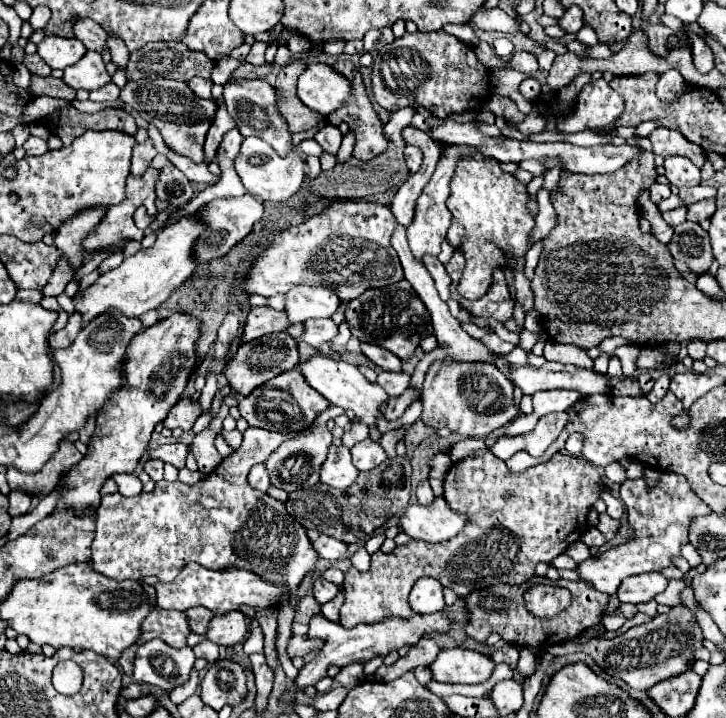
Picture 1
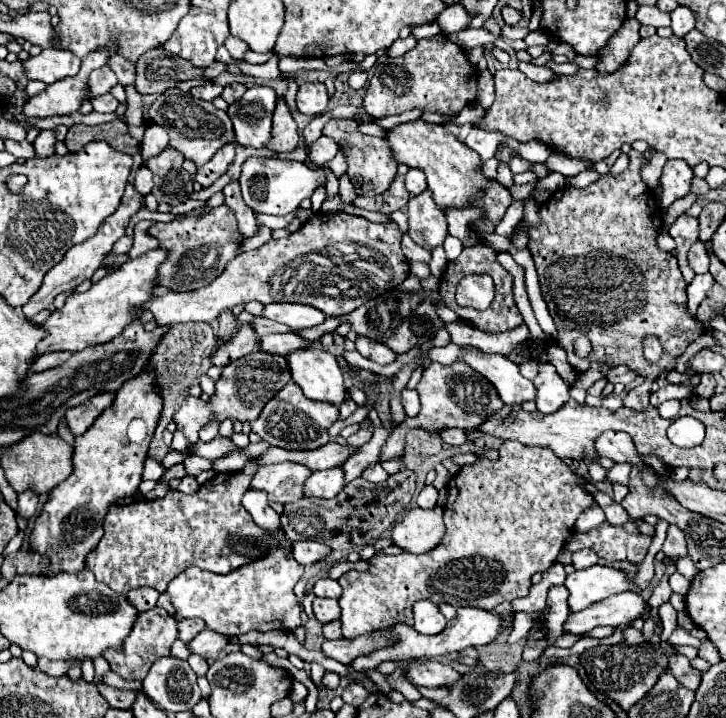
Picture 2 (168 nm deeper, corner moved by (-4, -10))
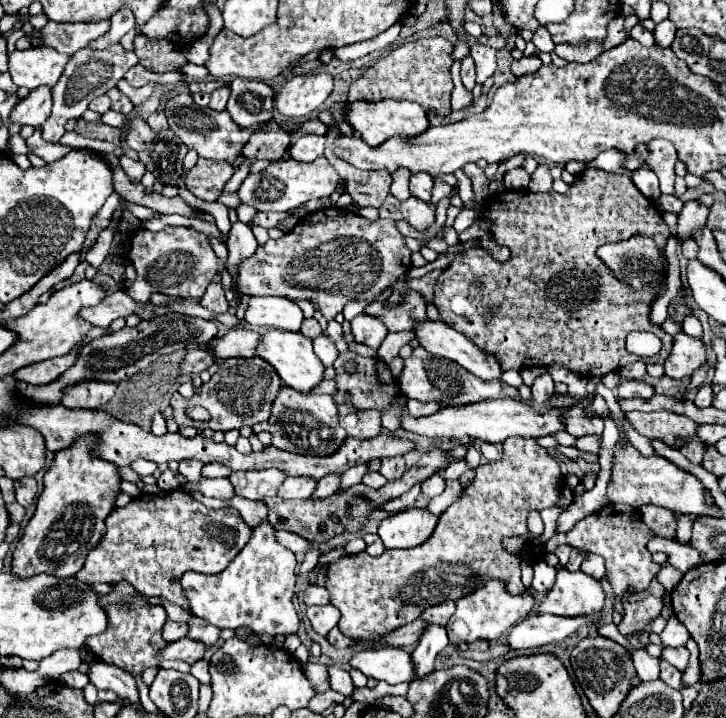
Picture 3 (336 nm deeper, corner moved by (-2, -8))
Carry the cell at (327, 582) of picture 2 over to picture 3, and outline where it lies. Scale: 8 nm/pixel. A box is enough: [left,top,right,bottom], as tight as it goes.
[303,585,329,607]

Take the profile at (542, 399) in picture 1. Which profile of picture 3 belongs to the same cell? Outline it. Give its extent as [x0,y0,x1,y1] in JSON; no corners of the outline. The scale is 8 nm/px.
[531,373,553,405]

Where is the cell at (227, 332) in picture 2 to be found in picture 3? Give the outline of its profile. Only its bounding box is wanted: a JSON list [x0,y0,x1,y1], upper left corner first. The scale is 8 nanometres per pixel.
[201,281,229,313]

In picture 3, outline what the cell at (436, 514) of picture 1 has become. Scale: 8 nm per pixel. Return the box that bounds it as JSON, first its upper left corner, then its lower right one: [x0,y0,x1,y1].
[379,509,439,549]

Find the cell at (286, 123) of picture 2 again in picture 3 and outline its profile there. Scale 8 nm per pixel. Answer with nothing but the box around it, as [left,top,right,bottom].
[243,121,291,161]

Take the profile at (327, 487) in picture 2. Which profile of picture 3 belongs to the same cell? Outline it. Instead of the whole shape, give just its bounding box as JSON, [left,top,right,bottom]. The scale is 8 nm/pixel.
[277,477,317,499]

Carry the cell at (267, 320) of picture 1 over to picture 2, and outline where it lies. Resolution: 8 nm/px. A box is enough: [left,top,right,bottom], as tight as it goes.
[213,325,261,367]

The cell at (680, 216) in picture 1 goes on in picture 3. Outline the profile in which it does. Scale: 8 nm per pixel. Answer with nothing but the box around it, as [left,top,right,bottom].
[677,199,709,243]

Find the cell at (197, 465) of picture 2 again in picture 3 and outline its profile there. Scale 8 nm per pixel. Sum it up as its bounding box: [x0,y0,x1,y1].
[203,463,233,477]

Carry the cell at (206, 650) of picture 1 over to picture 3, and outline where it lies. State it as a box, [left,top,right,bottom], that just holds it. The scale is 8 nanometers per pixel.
[191,659,211,683]

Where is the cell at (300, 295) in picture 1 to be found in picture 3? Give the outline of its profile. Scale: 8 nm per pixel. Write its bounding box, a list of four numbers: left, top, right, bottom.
[245,295,303,331]

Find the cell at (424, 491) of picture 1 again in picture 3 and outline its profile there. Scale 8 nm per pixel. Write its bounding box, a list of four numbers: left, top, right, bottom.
[421,475,445,497]

